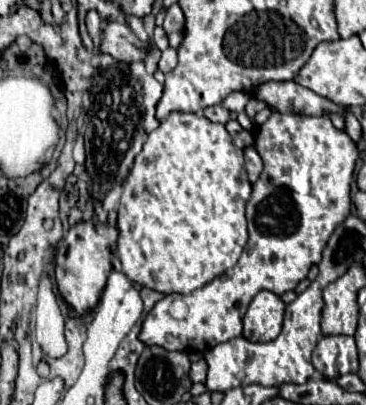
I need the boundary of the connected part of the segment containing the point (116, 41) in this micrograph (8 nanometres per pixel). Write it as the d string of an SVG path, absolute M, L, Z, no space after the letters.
M109 21L101 31L101 53L109 53L115 59L123 61L139 61L145 57L145 43L135 37L129 25L119 21Z

